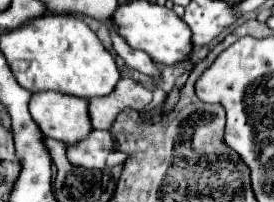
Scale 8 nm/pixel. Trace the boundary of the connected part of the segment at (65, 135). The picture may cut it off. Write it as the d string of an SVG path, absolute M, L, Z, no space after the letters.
M43 91L41 95L31 95L29 113L47 137L69 145L81 141L91 131L87 99Z

